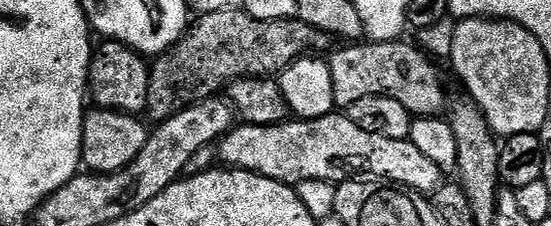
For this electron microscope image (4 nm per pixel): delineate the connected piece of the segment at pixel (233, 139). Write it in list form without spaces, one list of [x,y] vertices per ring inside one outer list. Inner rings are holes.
[[[333,112],[321,118],[289,120],[276,126],[233,125],[218,143],[218,158],[227,169],[245,170],[285,182],[293,188],[306,180],[339,184],[363,176],[430,196],[442,184],[438,164],[418,152],[411,140],[386,140],[386,136],[374,136],[374,132],[358,128],[358,124],[344,112]]]

